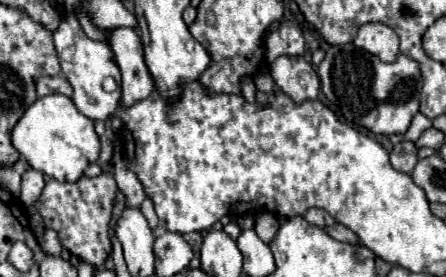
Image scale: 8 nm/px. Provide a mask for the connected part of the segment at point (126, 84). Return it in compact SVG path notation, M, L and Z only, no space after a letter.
M132 27L114 29L110 33L110 47L122 71L120 105L126 109L154 91L152 77L144 65L144 51L142 51L140 35L136 29Z

